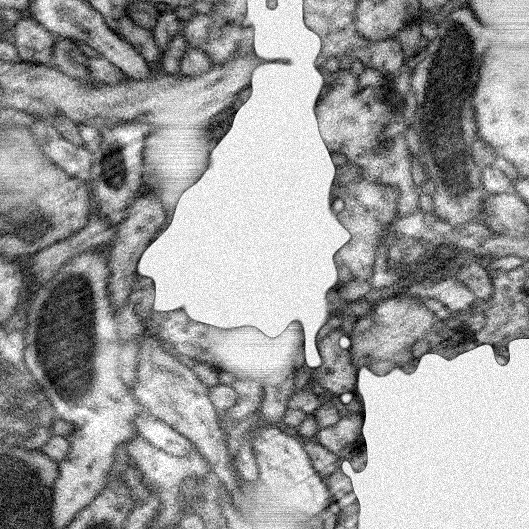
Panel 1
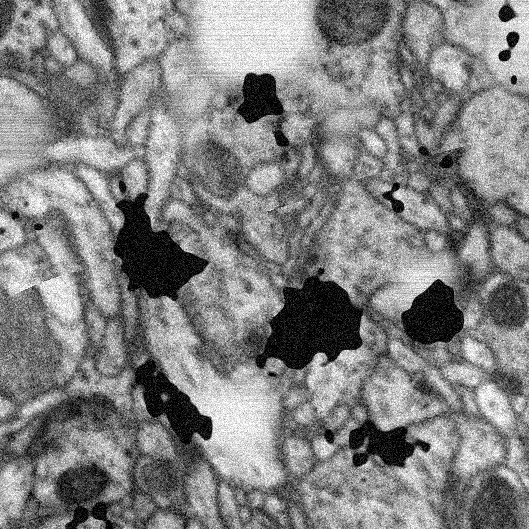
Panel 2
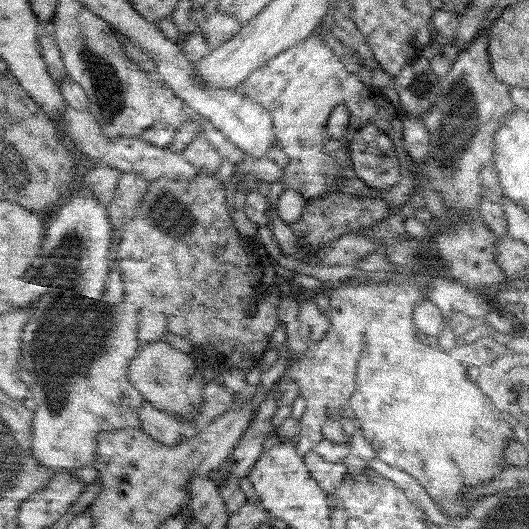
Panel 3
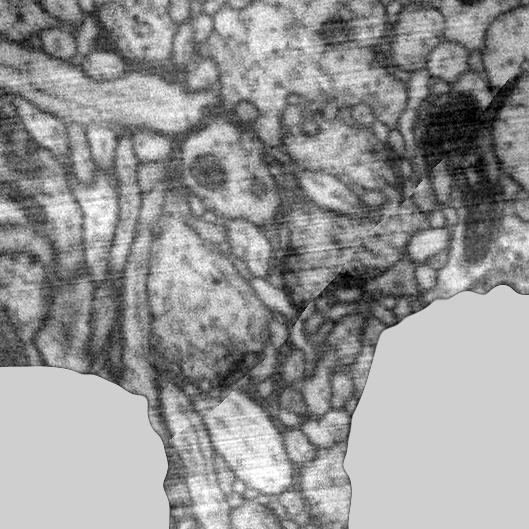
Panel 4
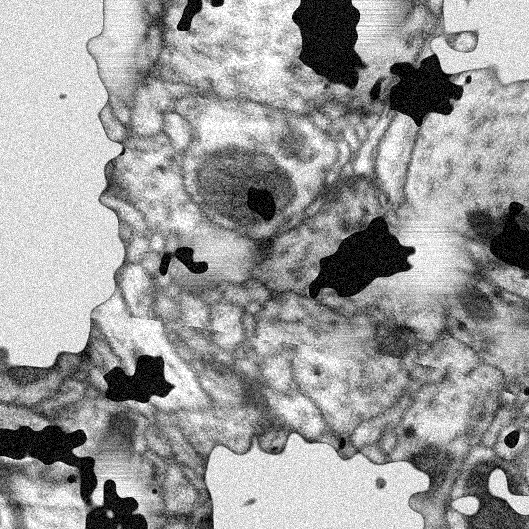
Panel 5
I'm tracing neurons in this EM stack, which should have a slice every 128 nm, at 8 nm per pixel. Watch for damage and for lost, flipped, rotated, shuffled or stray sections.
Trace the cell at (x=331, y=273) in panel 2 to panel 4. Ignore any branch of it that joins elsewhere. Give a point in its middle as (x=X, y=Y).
(x=333, y=262)

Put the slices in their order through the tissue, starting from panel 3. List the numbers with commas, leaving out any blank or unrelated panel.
3, 1, 4, 2, 5

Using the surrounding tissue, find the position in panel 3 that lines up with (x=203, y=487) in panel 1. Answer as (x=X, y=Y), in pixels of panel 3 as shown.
(x=186, y=494)

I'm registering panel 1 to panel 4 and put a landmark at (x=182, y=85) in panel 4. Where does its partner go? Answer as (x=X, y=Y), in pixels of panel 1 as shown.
(x=169, y=93)

